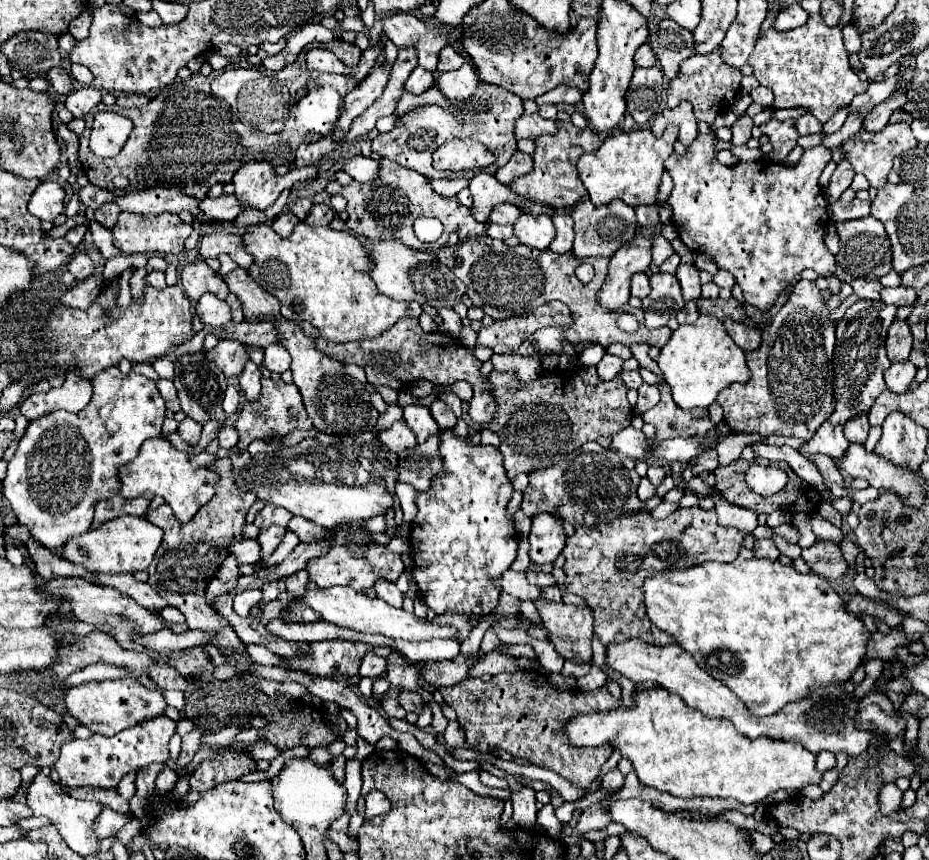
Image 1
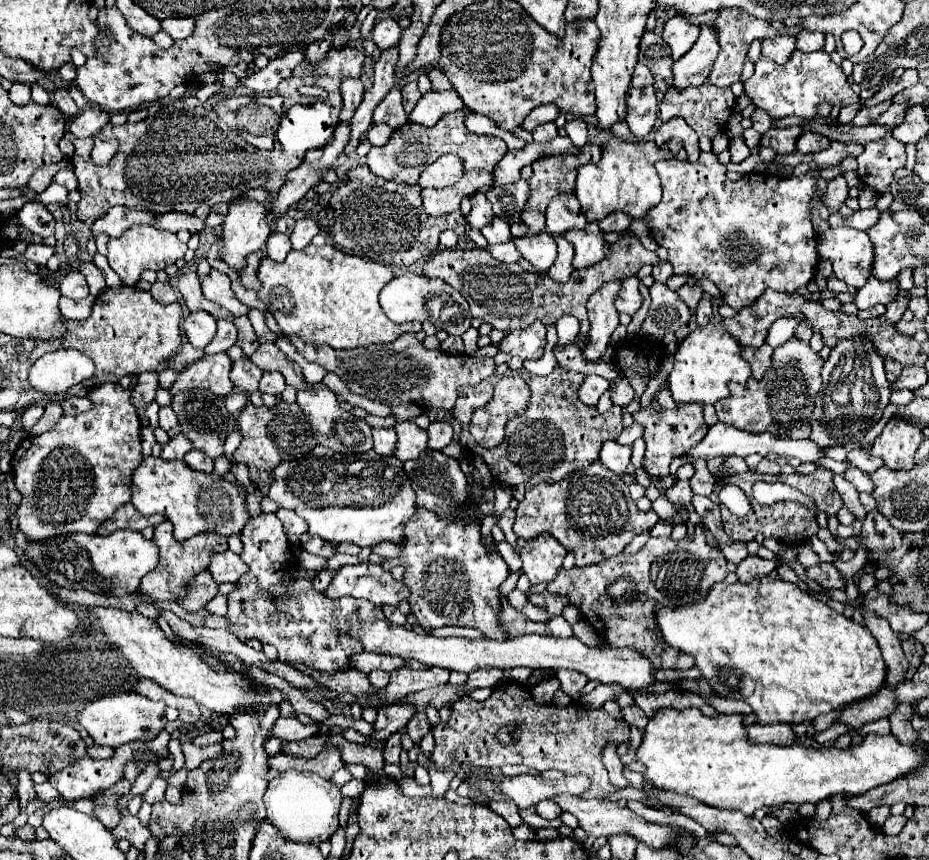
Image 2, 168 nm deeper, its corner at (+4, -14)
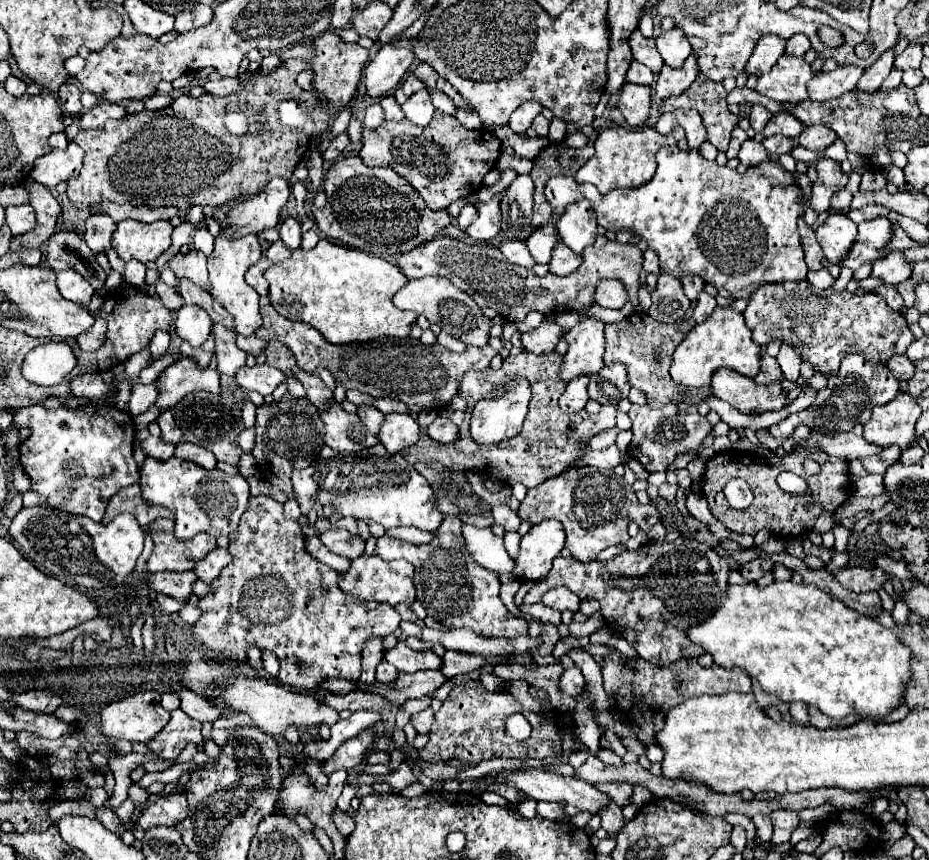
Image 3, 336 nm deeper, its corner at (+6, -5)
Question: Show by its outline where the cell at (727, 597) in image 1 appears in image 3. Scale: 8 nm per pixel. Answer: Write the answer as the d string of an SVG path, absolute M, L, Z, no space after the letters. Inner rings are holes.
M753 582L745 586L727 586L723 606L703 624L689 630L689 638L713 654L715 664L723 668L739 666L751 678L757 678L765 692L777 694L783 702L805 702L817 706L831 718L859 714L863 718L885 718L905 702L911 680L911 650L881 626L875 618L867 618L843 602L831 598L811 584L773 582L757 588Z

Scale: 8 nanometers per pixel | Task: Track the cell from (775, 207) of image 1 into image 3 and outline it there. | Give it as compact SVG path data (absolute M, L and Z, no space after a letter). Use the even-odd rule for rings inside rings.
M663 146L657 154L657 172L641 188L619 188L601 196L591 184L577 184L573 176L553 176L545 186L547 202L553 208L553 218L559 218L567 204L575 204L583 198L591 200L605 230L633 230L647 240L649 248L659 256L659 266L665 274L683 278L687 274L701 276L715 288L725 288L733 298L749 298L759 286L769 282L801 282L807 274L803 260L803 246L797 230L801 214L801 190L791 172L779 162L765 160L739 174L733 168L717 166L701 156L699 150L679 150L677 146Z

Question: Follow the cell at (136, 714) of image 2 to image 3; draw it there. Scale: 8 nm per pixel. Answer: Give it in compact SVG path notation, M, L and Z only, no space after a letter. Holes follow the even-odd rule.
M139 692L101 710L101 730L111 738L131 742L153 740L169 722L169 712L159 704L159 692Z

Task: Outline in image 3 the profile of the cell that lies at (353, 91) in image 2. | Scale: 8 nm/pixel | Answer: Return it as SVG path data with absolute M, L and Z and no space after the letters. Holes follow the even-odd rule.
M351 106L341 108L341 112L335 116L335 120L333 120L333 124L331 124L331 134L333 134L333 136L343 134L343 132L347 130L347 126L349 126L349 118L351 118Z

